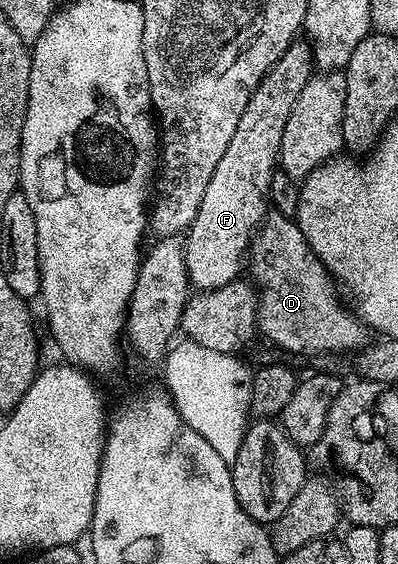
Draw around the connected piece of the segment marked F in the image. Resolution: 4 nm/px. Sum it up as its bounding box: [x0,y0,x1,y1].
[184,42,314,292]

